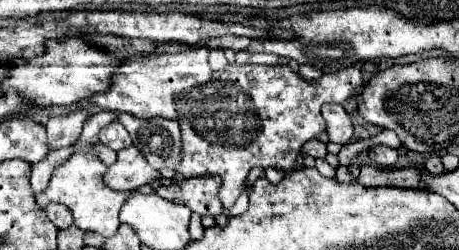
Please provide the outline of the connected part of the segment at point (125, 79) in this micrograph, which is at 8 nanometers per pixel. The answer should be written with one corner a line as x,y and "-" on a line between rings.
205,47
133,57
117,69
113,89
109,89
109,93
97,93
97,97
89,97
89,101
101,109
129,113
139,119
159,115
179,121
181,163
175,173
187,179
219,175
219,197
227,209
233,207
255,165
273,165
283,173
291,173
297,165
303,143
325,131
321,105
343,103
363,85
357,67
325,73
317,85
309,85
287,65
231,63
223,71
211,71
207,57
209,49

